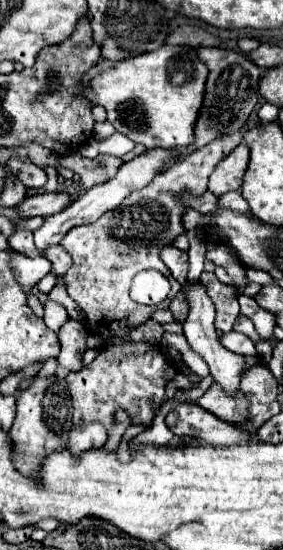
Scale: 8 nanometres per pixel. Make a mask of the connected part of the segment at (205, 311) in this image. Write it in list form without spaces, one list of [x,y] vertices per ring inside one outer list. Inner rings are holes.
[[[187,283],[183,287],[183,293],[187,295],[187,301],[189,301],[189,317],[187,321],[183,323],[183,333],[191,345],[191,349],[195,353],[199,353],[205,363],[209,365],[211,369],[211,375],[213,379],[225,389],[225,393],[233,395],[239,391],[239,379],[241,379],[241,369],[245,365],[245,359],[243,355],[237,355],[237,353],[231,353],[227,351],[221,343],[219,343],[219,337],[215,333],[215,325],[213,325],[213,319],[215,319],[215,307],[213,307],[213,301],[207,297],[205,293],[205,287],[201,283],[193,285],[193,283]]]

